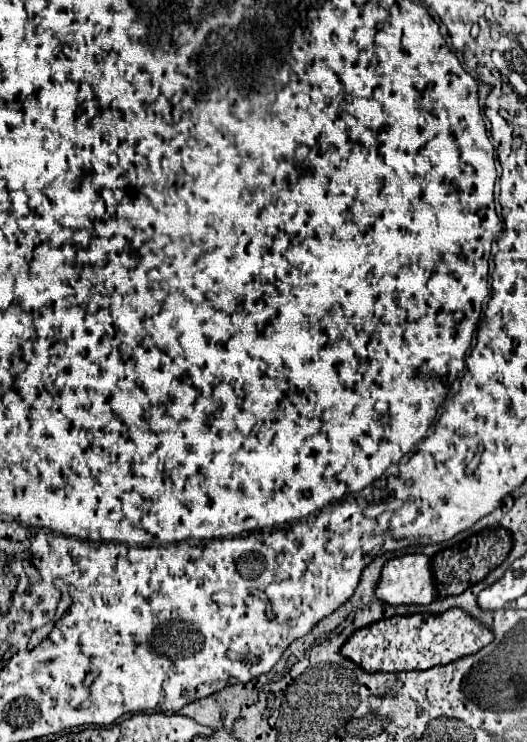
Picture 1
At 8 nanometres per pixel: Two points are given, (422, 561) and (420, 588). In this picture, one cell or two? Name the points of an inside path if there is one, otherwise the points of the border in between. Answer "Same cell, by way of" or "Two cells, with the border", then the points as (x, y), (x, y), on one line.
Same cell, by way of (418, 575)

